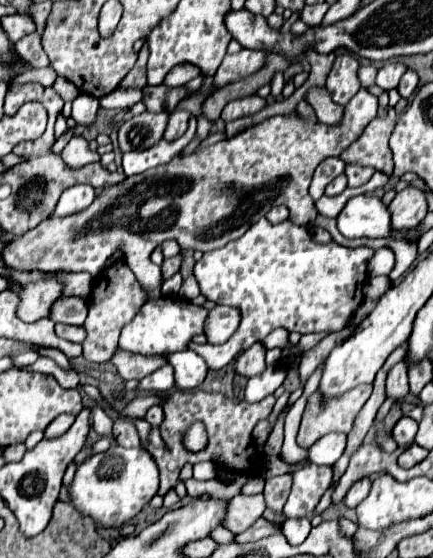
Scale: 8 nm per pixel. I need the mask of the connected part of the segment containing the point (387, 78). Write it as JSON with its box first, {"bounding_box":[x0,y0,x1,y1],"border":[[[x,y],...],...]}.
{"bounding_box":[377,63,407,91],"border":[[[387,63],[379,69],[377,73],[377,85],[385,91],[397,87],[397,83],[401,81],[401,75],[407,71],[407,67],[403,63]]]}

